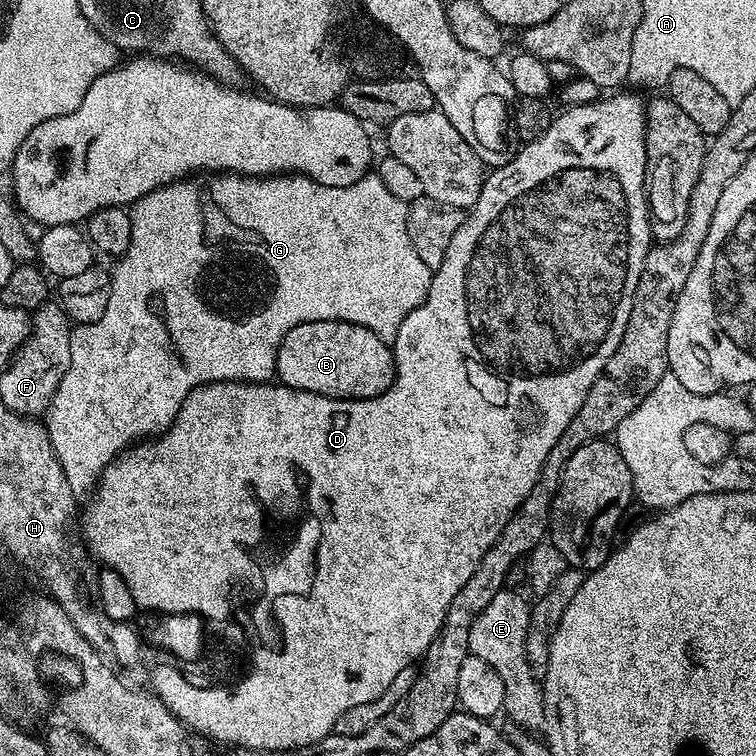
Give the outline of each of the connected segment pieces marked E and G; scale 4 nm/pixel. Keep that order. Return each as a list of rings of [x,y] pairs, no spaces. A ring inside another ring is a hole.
[[[505,590],[494,594],[486,610],[477,614],[470,626],[468,651],[482,658],[482,662],[490,662],[490,666],[498,670],[498,678],[502,678],[502,686],[506,686],[503,711],[508,712],[509,718],[528,728],[524,730],[540,730],[544,727],[544,690],[526,658],[526,638],[531,617],[529,601],[524,601],[518,593]]]
[[[193,174],[174,184],[163,184],[158,190],[146,194],[131,205],[130,246],[111,269],[112,289],[110,302],[102,318],[93,324],[78,324],[70,338],[70,366],[58,382],[58,390],[46,413],[46,427],[54,454],[70,482],[70,490],[76,497],[84,498],[100,482],[104,467],[111,464],[120,453],[137,442],[155,438],[168,429],[180,413],[180,404],[196,388],[219,380],[247,380],[268,382],[275,377],[278,346],[282,338],[302,322],[341,320],[374,330],[382,339],[391,341],[398,334],[398,326],[426,298],[430,290],[433,269],[418,258],[414,242],[408,233],[408,204],[390,194],[386,184],[377,174],[362,177],[350,186],[322,186],[308,176],[281,174],[279,176],[241,176],[239,174]]]

